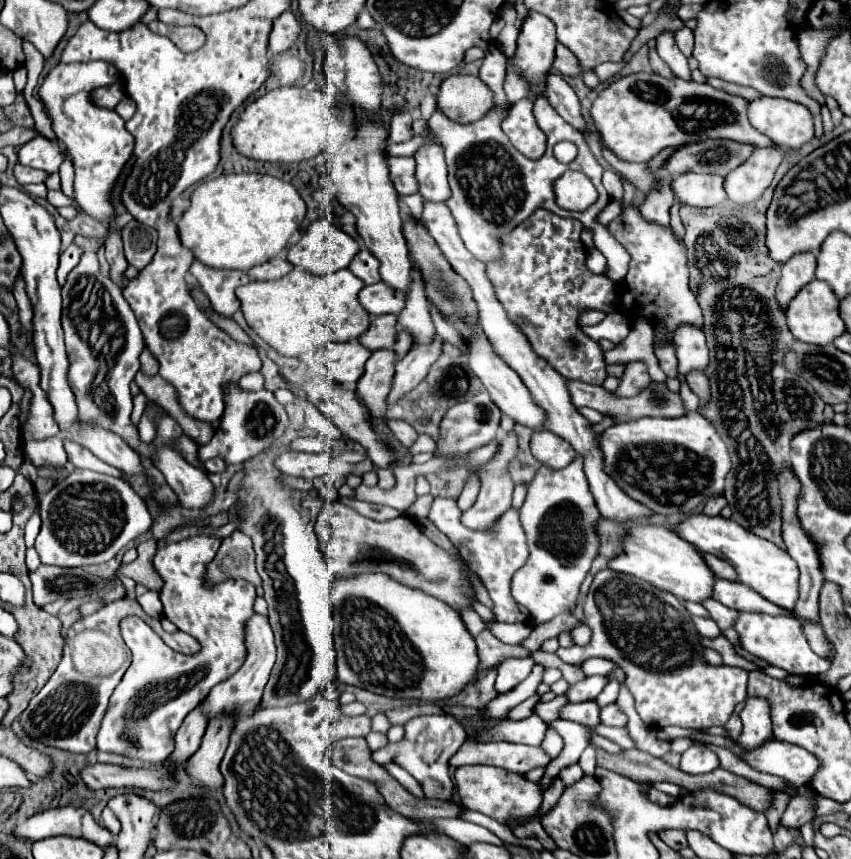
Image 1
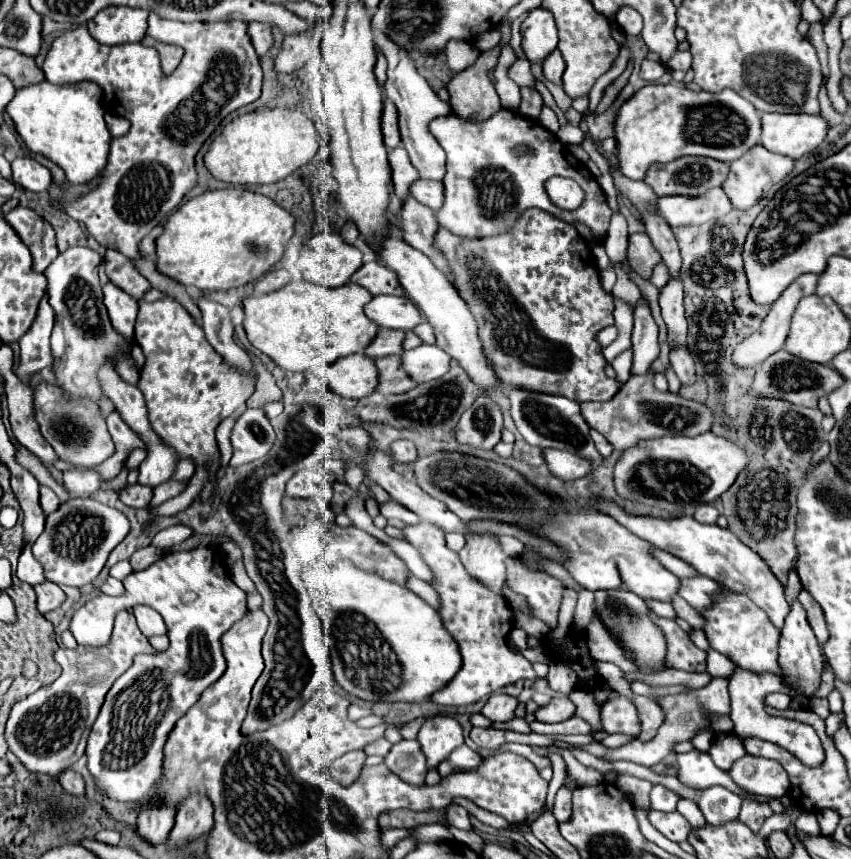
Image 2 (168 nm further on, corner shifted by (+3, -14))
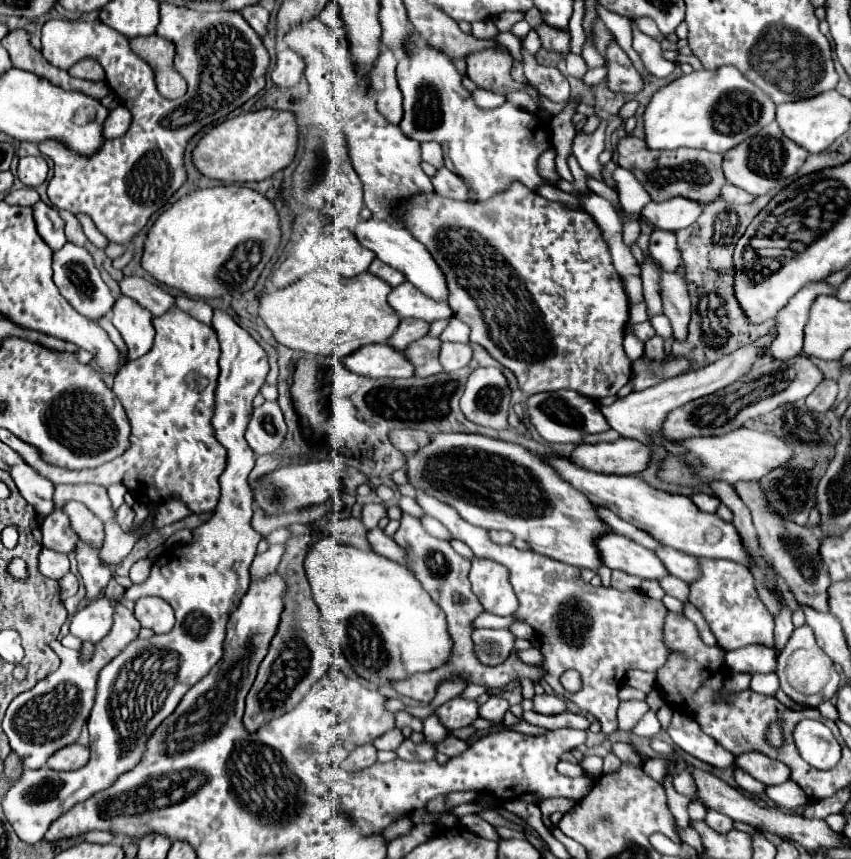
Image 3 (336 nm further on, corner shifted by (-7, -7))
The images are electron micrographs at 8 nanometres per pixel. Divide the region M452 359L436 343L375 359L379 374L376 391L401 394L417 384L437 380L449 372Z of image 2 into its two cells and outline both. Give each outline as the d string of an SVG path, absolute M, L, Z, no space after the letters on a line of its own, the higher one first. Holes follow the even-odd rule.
M423 343L401 353L403 367L417 384L437 380L449 372L453 358L435 344Z
M401 354L383 356L375 359L375 363L379 374L377 392L401 394L417 386L416 381L404 369Z

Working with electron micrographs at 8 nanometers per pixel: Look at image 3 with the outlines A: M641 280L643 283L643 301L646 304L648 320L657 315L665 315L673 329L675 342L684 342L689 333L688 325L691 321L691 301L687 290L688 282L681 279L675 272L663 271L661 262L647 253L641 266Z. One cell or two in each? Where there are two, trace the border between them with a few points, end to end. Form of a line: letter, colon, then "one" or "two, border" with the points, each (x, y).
A: two, border (663, 271), (660, 276), (660, 295), (663, 313)

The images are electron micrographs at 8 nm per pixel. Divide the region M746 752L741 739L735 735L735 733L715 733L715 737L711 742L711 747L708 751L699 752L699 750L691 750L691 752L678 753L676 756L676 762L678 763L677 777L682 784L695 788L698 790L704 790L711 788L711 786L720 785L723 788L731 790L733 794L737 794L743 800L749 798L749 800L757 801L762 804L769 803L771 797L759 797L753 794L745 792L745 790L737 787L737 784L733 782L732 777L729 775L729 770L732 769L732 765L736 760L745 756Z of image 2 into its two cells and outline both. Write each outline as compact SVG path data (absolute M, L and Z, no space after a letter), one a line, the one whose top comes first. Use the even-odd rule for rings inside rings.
M715 733L708 753L725 772L729 772L734 762L746 754L741 739L735 733Z
M694 749L687 754L678 753L676 762L678 763L677 777L682 784L690 788L704 790L711 788L711 786L720 785L731 790L733 794L737 794L743 800L749 798L749 800L767 804L772 799L771 797L755 796L737 787L729 772L721 770L712 760L708 751L699 752L699 750Z

